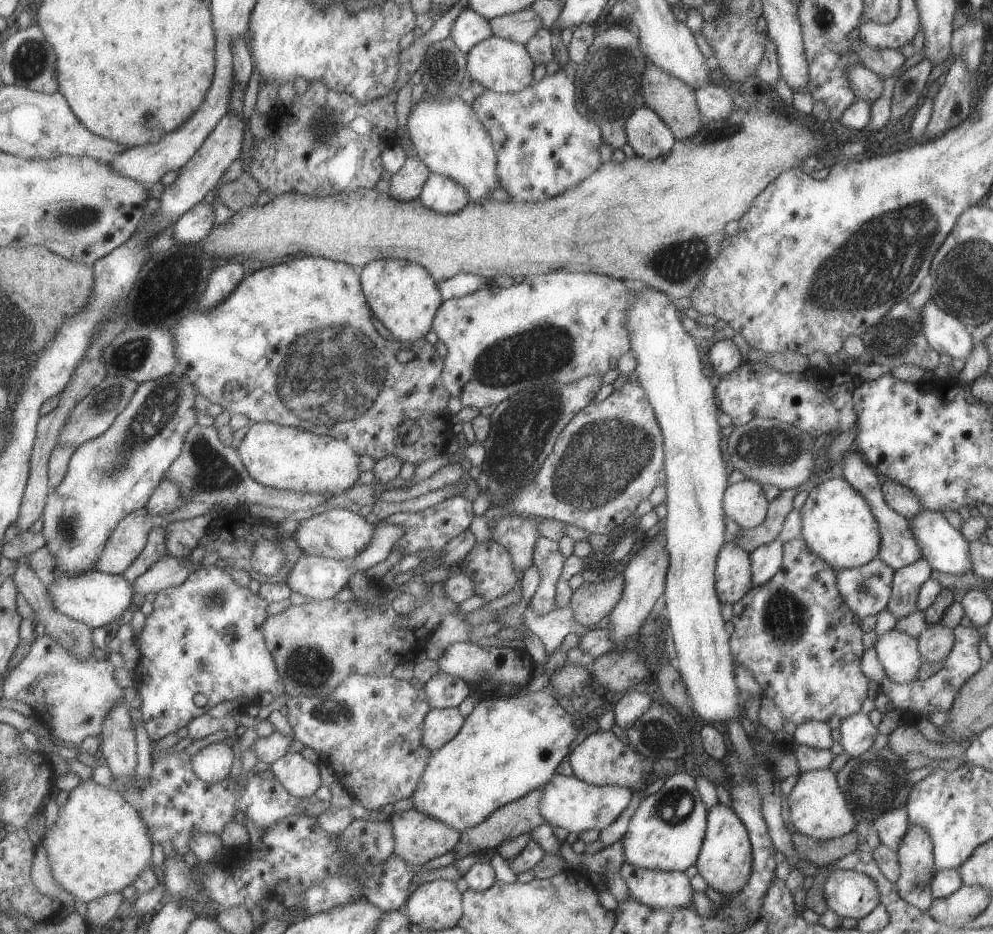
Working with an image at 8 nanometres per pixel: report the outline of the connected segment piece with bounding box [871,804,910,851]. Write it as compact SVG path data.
M903 804L882 812L879 817L872 820L871 824L877 830L880 842L894 851L898 847L898 840L905 834L909 825Z

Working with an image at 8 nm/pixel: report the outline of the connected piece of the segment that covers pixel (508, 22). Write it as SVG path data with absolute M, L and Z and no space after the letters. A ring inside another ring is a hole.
M529 7L524 11L490 21L494 35L526 45L542 27L541 18Z

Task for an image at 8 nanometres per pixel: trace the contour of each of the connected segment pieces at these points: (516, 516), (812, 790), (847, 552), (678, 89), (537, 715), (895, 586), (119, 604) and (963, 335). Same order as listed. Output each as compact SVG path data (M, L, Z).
M509 513L506 516L496 520L496 525L489 528L493 540L500 542L512 554L516 570L527 570L529 566L534 565L534 554L536 553L536 544L540 540L539 522L535 518L521 516L521 513Z
M830 769L799 772L796 783L788 794L790 821L797 833L814 838L831 840L843 836L854 828L856 820L848 808L844 794Z
M843 477L818 482L807 493L807 497L798 511L801 515L800 537L805 541L807 548L819 560L826 562L835 571L852 569L853 567L864 565L877 556L880 543L877 523L865 499L856 490L851 488Z
M647 63L642 74L640 90L644 100L644 106L652 110L671 129L672 135L678 141L686 138L694 138L694 134L702 127L703 117L700 115L694 90L672 77L664 70L658 69L653 64Z
M545 690L527 693L523 697L482 695L475 710L466 718L461 732L433 753L424 778L412 796L413 804L422 813L441 819L461 832L476 827L502 806L519 801L547 785L556 776L559 764L572 753L571 746L585 724L585 718L569 714Z
M921 556L911 564L897 569L893 573L891 598L886 609L900 619L916 610L917 588L930 578L932 568Z
M89 571L78 577L54 578L48 585L49 594L60 613L88 624L91 628L109 626L111 622L122 622L137 607L134 584L123 574L107 574L103 571Z
M930 298L918 311L923 326L923 335L929 343L930 348L936 350L939 355L945 353L951 356L951 358L965 360L968 352L975 344L975 342L971 340L966 326L956 316L941 310Z

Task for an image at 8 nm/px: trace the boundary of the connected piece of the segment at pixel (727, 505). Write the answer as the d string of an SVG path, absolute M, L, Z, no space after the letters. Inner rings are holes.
M743 479L725 487L722 507L741 529L752 529L765 518L768 502L758 482Z

